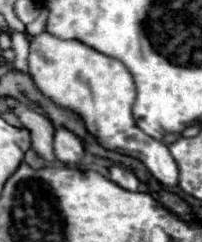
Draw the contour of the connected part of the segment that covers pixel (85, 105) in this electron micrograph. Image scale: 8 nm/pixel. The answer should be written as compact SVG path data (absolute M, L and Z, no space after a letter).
M50 32L32 38L29 54L29 75L42 94L52 98L58 106L78 112L88 132L104 148L142 160L160 184L168 188L178 186L178 166L166 144L144 134L132 118L136 88L132 74L120 60L104 56L80 40L62 40Z

